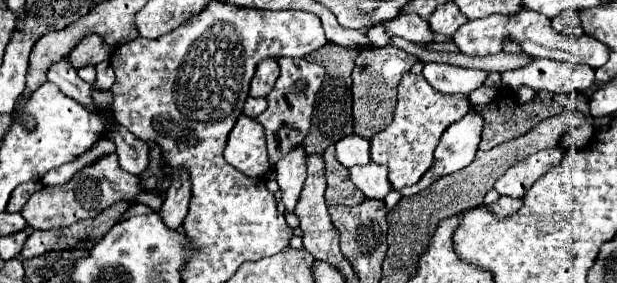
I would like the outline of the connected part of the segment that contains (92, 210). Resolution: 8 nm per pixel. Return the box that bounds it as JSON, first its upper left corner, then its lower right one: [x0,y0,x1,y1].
[20,153,140,229]

